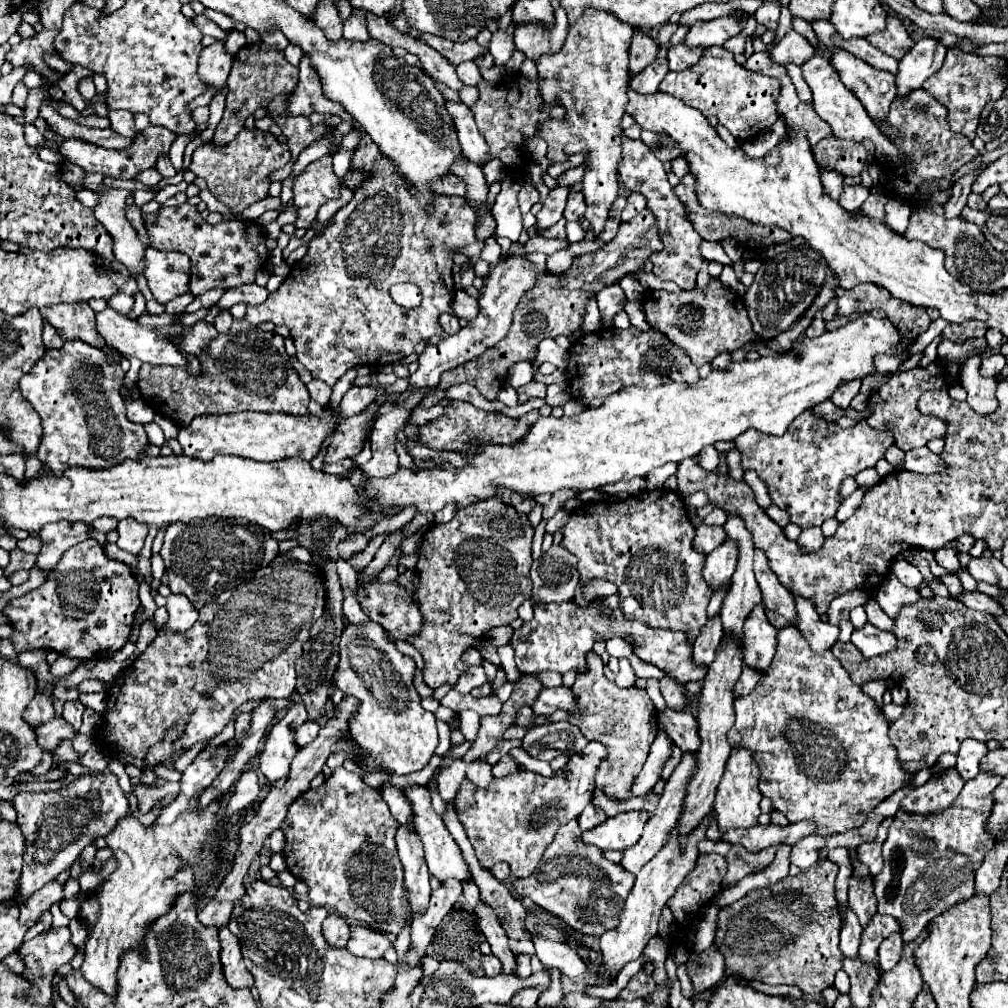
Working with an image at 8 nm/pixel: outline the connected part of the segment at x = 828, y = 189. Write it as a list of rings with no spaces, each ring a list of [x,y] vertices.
[[[821,171],[821,183],[825,195],[829,195],[833,201],[839,201],[843,189],[843,175],[839,175],[837,171]]]

